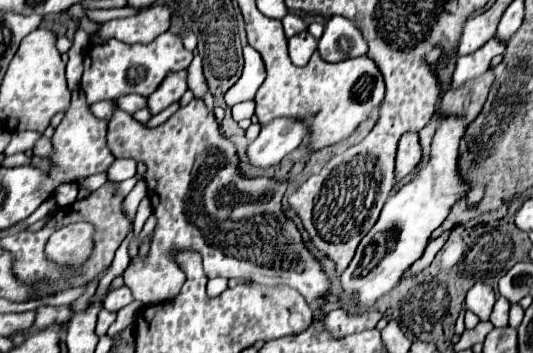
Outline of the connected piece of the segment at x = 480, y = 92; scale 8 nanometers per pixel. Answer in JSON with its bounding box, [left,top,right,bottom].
[433,70,493,122]

